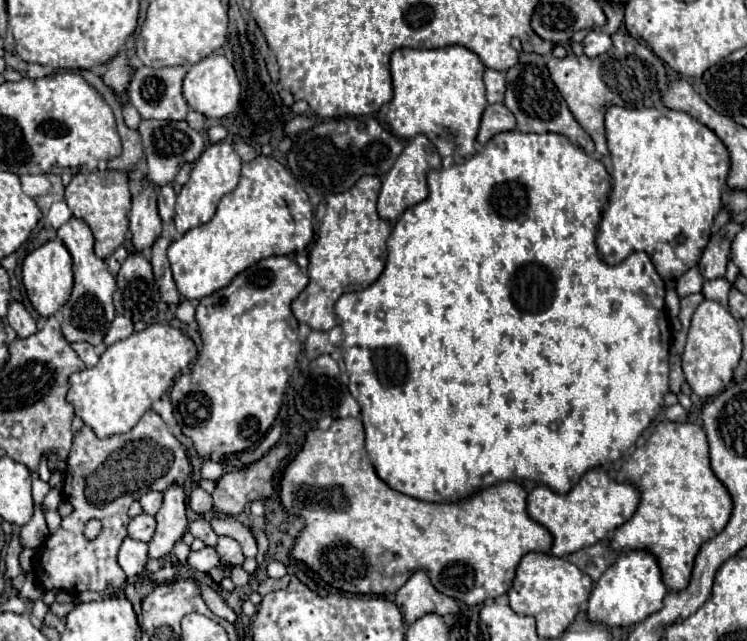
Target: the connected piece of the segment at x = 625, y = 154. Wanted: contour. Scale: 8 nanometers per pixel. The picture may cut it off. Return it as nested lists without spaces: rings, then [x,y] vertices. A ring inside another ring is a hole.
[[[610,106],[606,110],[606,138],[612,158],[612,194],[608,208],[602,214],[600,232],[596,238],[598,252],[608,264],[620,264],[632,252],[642,250],[650,256],[656,272],[664,280],[678,280],[700,262],[702,250],[710,240],[710,230],[720,210],[722,190],[730,170],[728,148],[710,128],[686,112],[670,110],[666,106],[642,110]]]

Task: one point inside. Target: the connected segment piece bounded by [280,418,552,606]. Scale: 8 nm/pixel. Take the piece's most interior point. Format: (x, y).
(470, 549)

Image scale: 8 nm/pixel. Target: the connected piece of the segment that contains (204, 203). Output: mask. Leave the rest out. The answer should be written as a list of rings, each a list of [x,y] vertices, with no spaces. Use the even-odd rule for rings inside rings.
[[[216,142],[204,150],[204,154],[194,162],[190,180],[184,184],[184,188],[180,190],[178,200],[176,200],[174,224],[176,224],[176,232],[180,236],[200,224],[206,224],[214,216],[220,198],[224,194],[230,194],[238,186],[240,164],[242,162],[240,162],[238,154],[232,150],[232,146],[228,142]]]

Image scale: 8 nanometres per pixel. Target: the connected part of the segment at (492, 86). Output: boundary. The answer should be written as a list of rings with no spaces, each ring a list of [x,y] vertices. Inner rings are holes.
[[[486,70],[484,72],[484,84],[486,84],[486,98],[490,104],[504,102],[504,92],[506,92],[506,76],[498,70]]]

